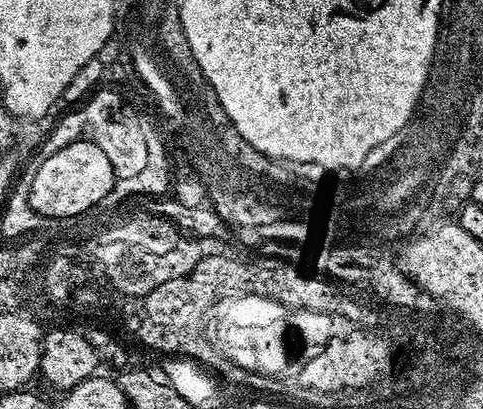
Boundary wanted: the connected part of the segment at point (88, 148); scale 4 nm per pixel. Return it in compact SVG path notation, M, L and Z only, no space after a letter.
M76 141L63 151L55 151L39 171L35 171L35 183L31 183L29 208L41 217L77 217L93 209L101 200L110 196L105 189L104 152L93 141Z

